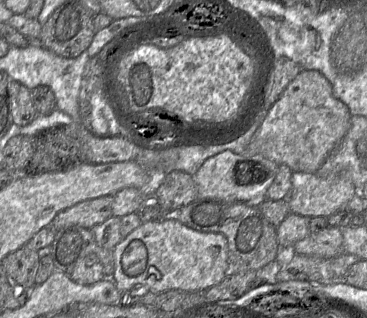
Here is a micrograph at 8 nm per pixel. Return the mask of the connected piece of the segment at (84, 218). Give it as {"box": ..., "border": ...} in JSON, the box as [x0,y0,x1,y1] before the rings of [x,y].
{"box":[50,196,114,231],"border":[[[101,196],[79,202],[60,211],[51,221],[50,226],[55,231],[72,226],[91,229],[113,216],[113,201],[114,196]]]}

